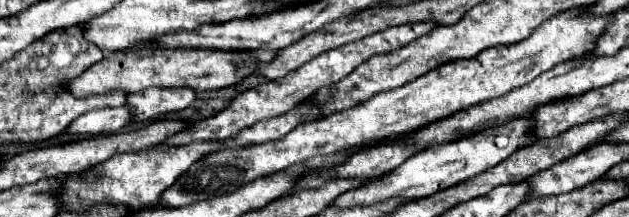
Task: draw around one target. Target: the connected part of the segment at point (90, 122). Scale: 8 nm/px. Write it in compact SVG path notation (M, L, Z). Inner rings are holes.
M129 106L119 108L103 108L93 110L83 116L79 116L69 128L69 134L81 134L81 136L99 136L99 134L113 134L123 130L129 122Z

